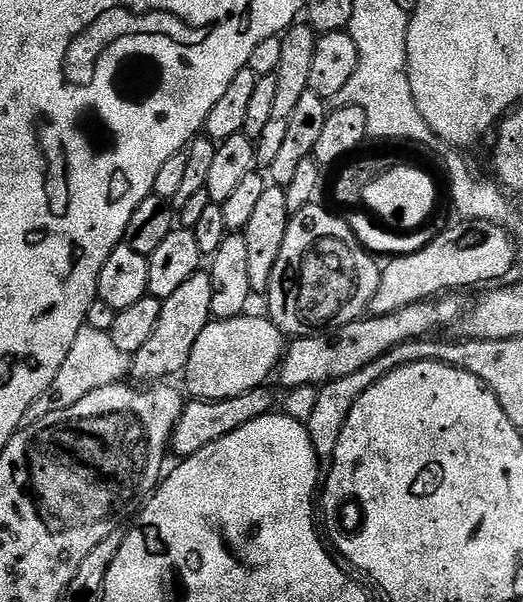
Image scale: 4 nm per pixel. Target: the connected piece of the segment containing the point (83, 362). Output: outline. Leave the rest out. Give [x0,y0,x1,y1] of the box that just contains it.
[22,324,132,427]

